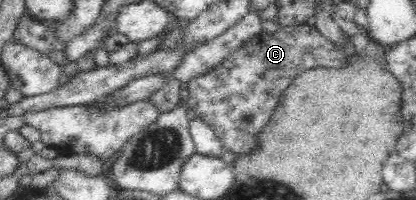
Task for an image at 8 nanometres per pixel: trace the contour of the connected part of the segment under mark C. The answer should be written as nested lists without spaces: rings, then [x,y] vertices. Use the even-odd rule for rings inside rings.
[[[305,23],[291,25],[274,33],[261,31],[253,36],[250,41],[244,42],[237,50],[229,54],[219,66],[191,79],[184,86],[189,95],[183,104],[190,114],[211,126],[219,141],[223,143],[223,149],[231,150],[239,156],[249,154],[253,148],[257,147],[256,135],[267,125],[283,92],[298,74],[317,67],[341,68],[343,67],[343,60],[349,54],[354,54],[353,52],[355,50],[352,42],[347,43],[344,47],[335,47],[335,43],[327,41],[314,26],[310,27]]]

